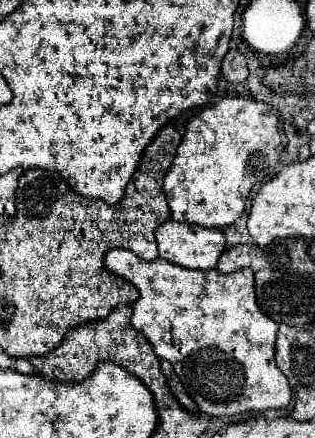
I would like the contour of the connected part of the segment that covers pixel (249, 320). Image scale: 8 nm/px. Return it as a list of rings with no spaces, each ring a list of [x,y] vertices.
[[[111,248],[105,254],[105,268],[117,276],[129,280],[137,290],[139,298],[133,304],[131,324],[149,340],[155,354],[173,364],[175,374],[183,382],[197,408],[209,416],[237,416],[245,412],[265,412],[283,410],[289,406],[289,382],[285,374],[275,364],[275,336],[277,324],[257,306],[253,272],[251,268],[241,268],[233,274],[195,272],[189,268],[179,268],[169,264],[169,260],[157,258],[153,262],[139,260],[127,248]]]

